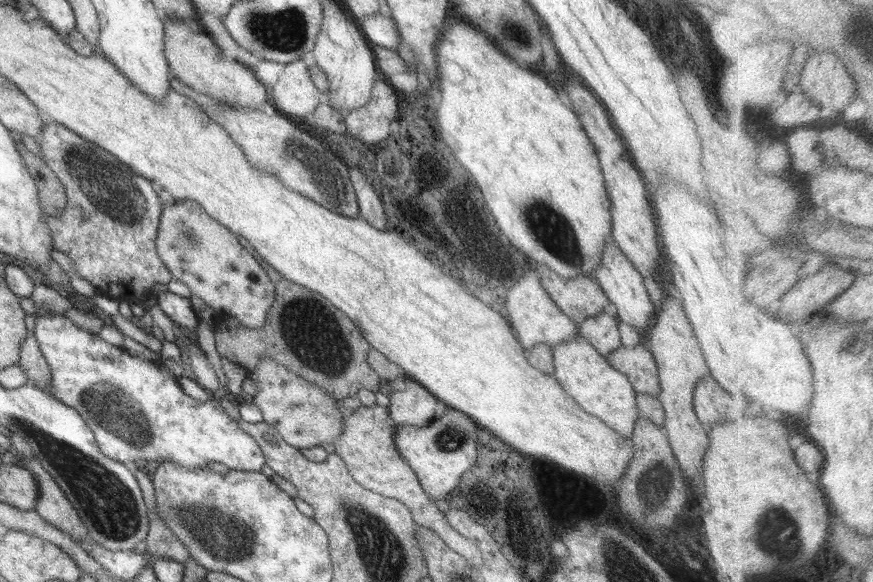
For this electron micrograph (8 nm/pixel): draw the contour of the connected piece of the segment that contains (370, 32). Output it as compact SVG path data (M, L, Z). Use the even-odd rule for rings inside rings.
M380 12L366 18L366 20L358 20L359 26L368 39L373 44L378 44L388 50L398 50L400 42L402 42L401 34L399 34L396 22Z

